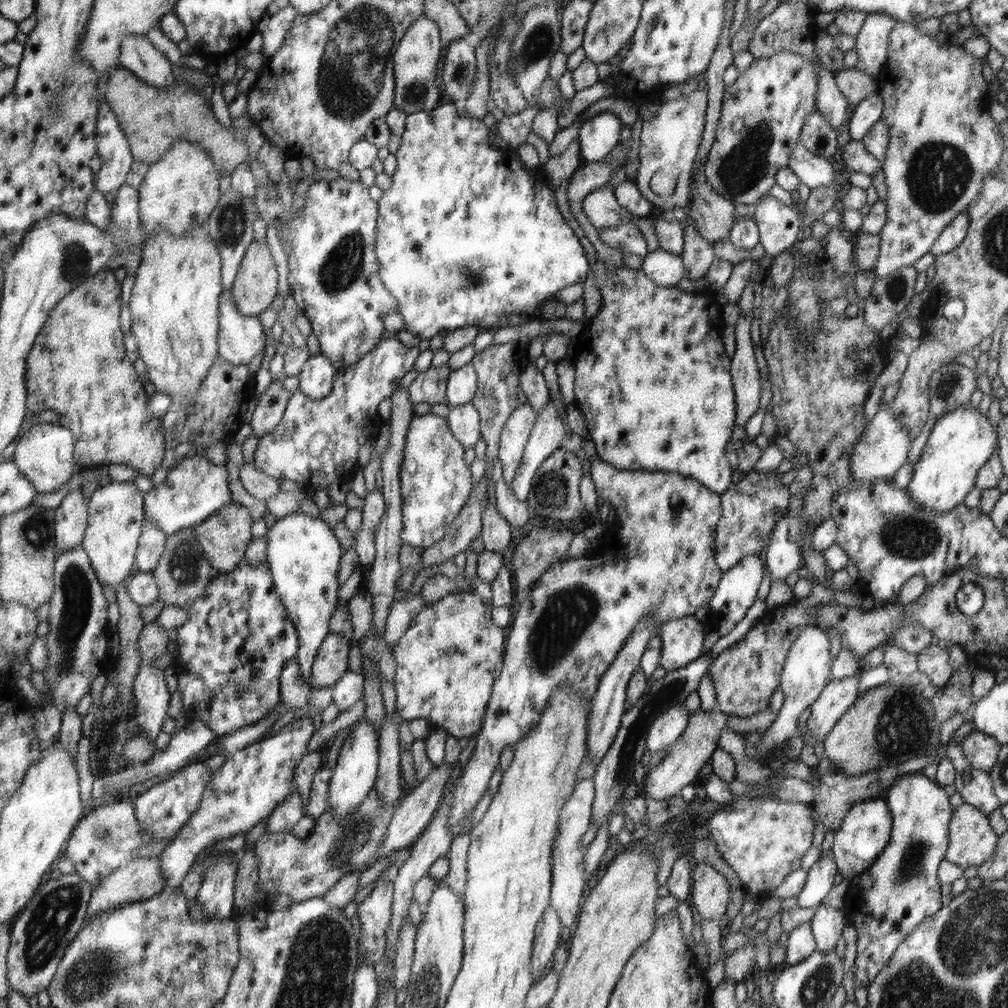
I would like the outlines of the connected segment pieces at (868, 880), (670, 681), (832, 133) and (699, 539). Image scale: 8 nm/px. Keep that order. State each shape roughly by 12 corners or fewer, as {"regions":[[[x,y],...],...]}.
{"regions":[[[924,772],[885,801],[896,830],[841,908],[870,985],[938,913],[952,806]],[[711,654],[653,680],[624,713],[592,778],[591,822],[608,822],[634,782],[646,730],[668,705],[684,704]],[[819,110],[799,139],[816,156],[838,152],[837,133]],[[586,458],[628,558],[558,561],[522,600],[446,824],[570,685],[592,700],[640,621],[723,571],[721,495]]]}

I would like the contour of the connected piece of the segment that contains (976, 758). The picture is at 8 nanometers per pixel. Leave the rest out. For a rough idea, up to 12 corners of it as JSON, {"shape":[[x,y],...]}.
{"shape":[[972,730],[960,747],[972,767],[989,772],[1001,744]]}

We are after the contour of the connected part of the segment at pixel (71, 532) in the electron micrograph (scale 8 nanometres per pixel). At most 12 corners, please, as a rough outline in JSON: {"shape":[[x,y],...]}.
{"shape":[[70,490],[56,508],[56,550],[81,546],[88,490]]}

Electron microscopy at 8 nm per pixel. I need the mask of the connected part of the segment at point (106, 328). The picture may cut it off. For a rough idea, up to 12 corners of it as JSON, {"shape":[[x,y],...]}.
{"shape":[[120,282],[71,290],[26,358],[83,469],[151,477],[162,416],[126,358]]}

